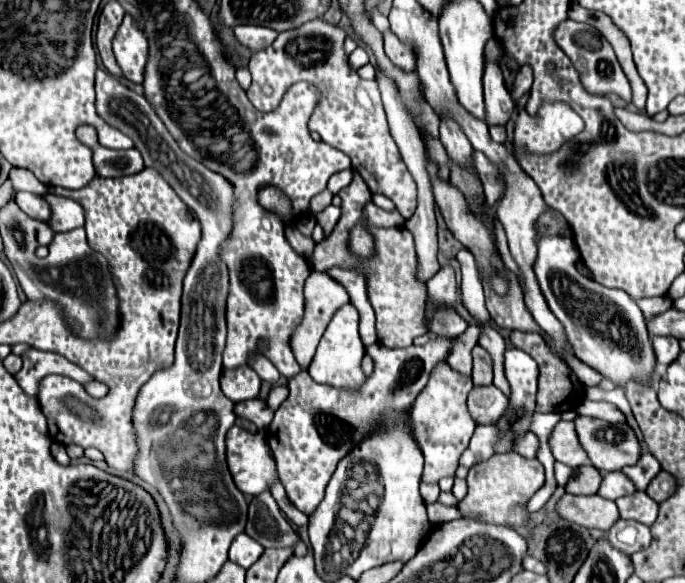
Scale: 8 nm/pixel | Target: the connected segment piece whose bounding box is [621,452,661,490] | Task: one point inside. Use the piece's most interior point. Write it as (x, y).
(647, 467)

